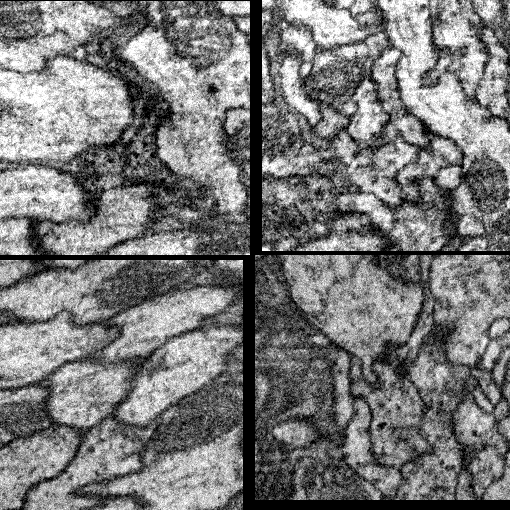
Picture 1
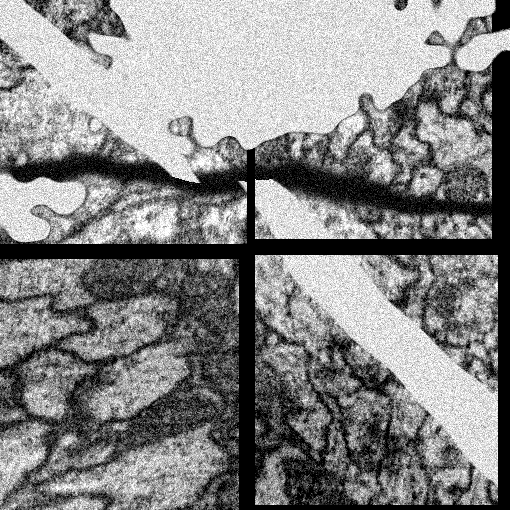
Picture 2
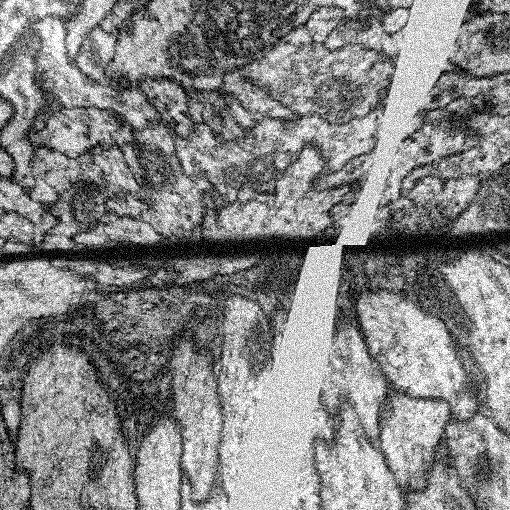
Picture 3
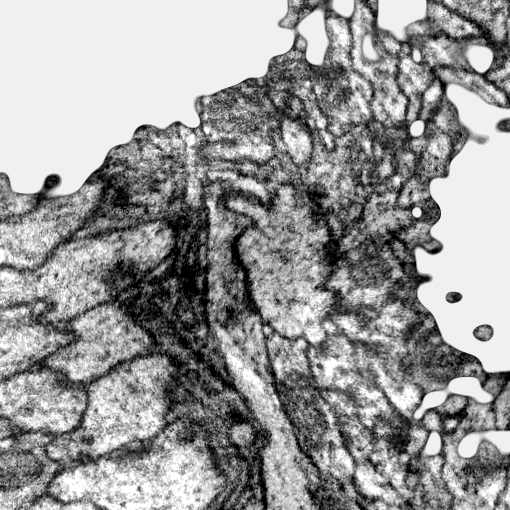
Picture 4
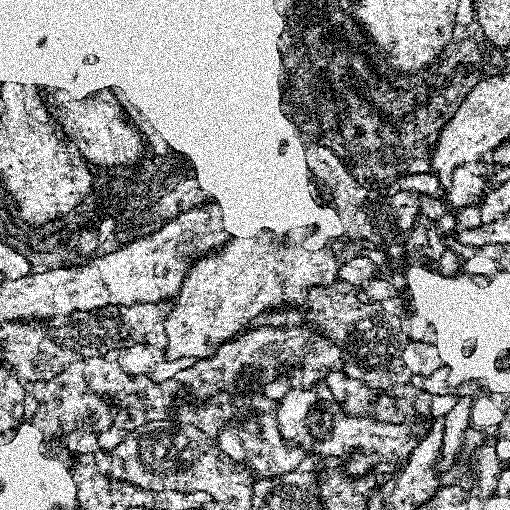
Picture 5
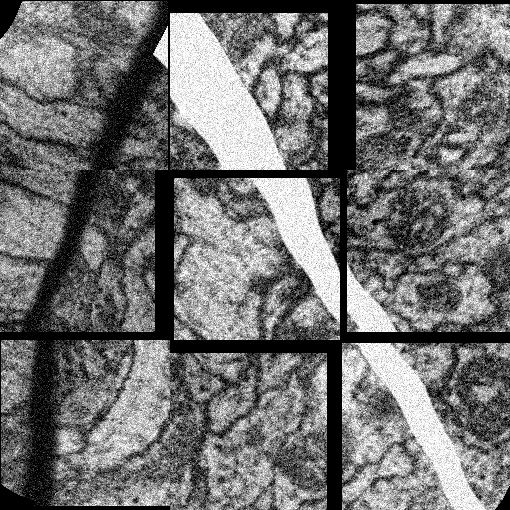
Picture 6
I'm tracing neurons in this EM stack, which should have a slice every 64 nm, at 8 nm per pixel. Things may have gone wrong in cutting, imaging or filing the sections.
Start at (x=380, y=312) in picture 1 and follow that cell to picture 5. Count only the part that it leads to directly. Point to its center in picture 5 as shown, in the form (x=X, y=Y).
(x=272, y=266)

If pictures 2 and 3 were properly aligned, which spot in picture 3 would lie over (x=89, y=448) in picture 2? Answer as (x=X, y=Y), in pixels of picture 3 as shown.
(x=473, y=366)

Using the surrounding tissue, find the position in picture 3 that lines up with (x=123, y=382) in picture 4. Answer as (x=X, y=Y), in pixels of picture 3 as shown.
(x=395, y=366)

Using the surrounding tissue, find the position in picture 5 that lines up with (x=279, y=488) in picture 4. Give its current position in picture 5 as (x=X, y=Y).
(x=23, y=294)

